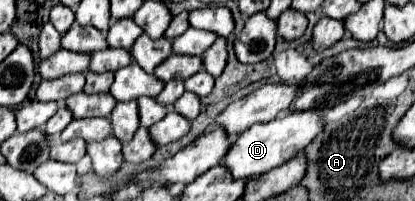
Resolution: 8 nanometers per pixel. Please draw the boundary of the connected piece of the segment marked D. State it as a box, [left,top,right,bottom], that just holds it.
[222,110,322,180]

